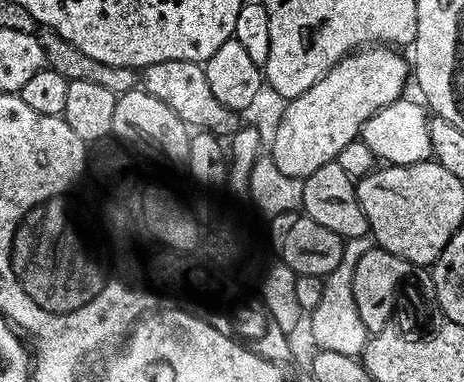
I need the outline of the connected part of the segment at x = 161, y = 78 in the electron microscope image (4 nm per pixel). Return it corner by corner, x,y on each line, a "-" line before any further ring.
186,60
155,62
143,69
143,88
155,98
159,98
159,102
167,102
167,106
171,106
171,110
175,110
175,114
179,114
179,118
187,126
218,134
234,131
234,113
223,102
219,102
219,98
215,98
211,85
207,83
204,67
200,64

